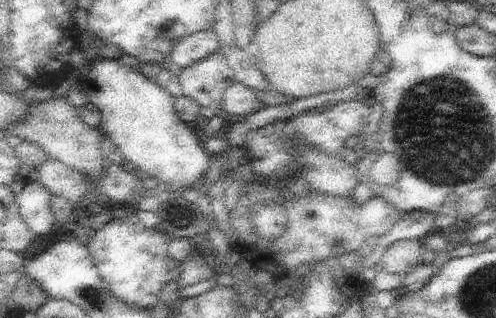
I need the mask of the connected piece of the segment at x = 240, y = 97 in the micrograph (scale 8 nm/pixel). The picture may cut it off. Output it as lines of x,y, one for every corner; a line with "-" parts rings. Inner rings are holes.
234,82
224,92
222,110
234,115
250,115
256,113
266,105
256,97
251,87
240,82

